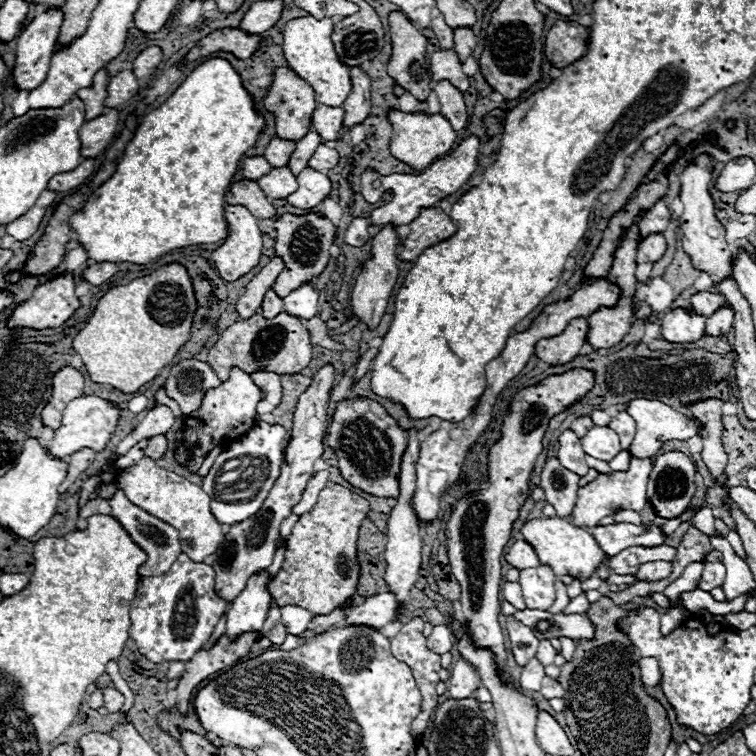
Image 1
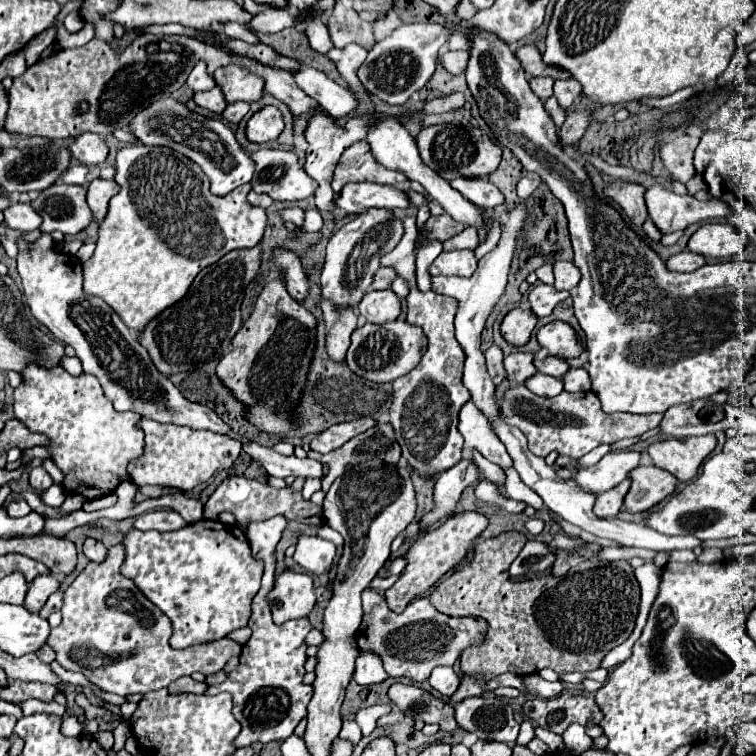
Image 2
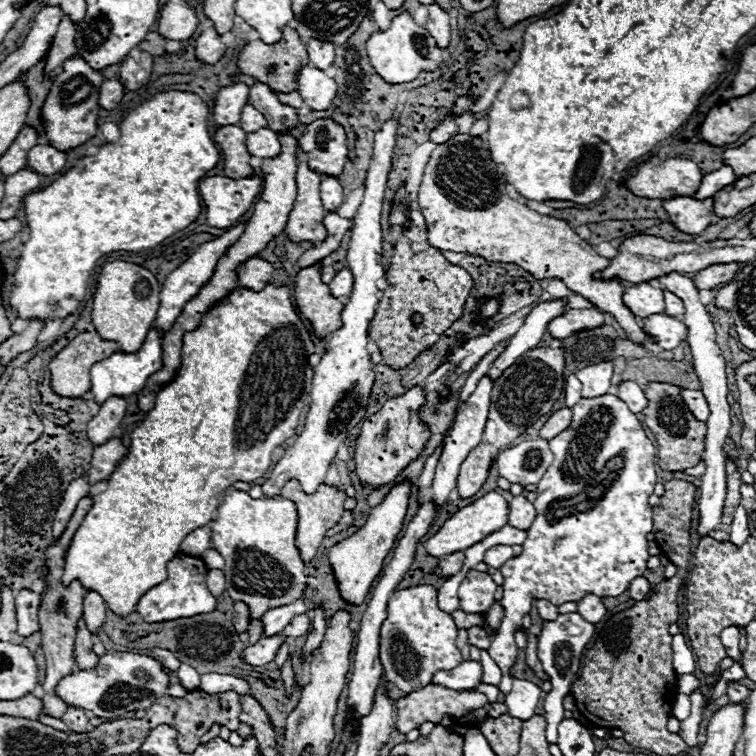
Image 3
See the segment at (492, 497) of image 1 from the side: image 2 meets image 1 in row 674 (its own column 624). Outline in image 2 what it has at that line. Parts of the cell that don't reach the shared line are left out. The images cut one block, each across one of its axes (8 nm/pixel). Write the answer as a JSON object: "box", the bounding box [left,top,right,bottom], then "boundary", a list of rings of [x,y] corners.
{"box":[624,466,676,514],"boundary":[[[638,466],[630,472],[632,488],[624,500],[624,508],[632,514],[646,512],[676,490],[676,478],[656,466]]]}

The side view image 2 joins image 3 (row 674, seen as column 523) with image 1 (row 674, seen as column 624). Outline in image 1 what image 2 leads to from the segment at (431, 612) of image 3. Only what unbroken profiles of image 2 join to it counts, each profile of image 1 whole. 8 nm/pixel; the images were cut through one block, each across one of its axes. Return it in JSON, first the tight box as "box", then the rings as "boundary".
{"box":[390,618,440,738],"boundary":[[[410,618],[404,628],[400,630],[400,634],[396,634],[390,642],[392,642],[392,654],[398,656],[398,660],[406,662],[410,668],[412,668],[412,674],[416,678],[416,684],[420,688],[420,694],[422,694],[422,708],[420,708],[420,714],[416,716],[414,724],[412,724],[412,736],[416,738],[418,734],[422,734],[426,730],[426,724],[434,712],[434,708],[438,706],[438,696],[436,696],[436,684],[438,684],[438,672],[440,672],[440,654],[434,654],[428,650],[426,646],[426,638],[422,636],[422,628],[424,628],[424,622],[420,618]]]}

